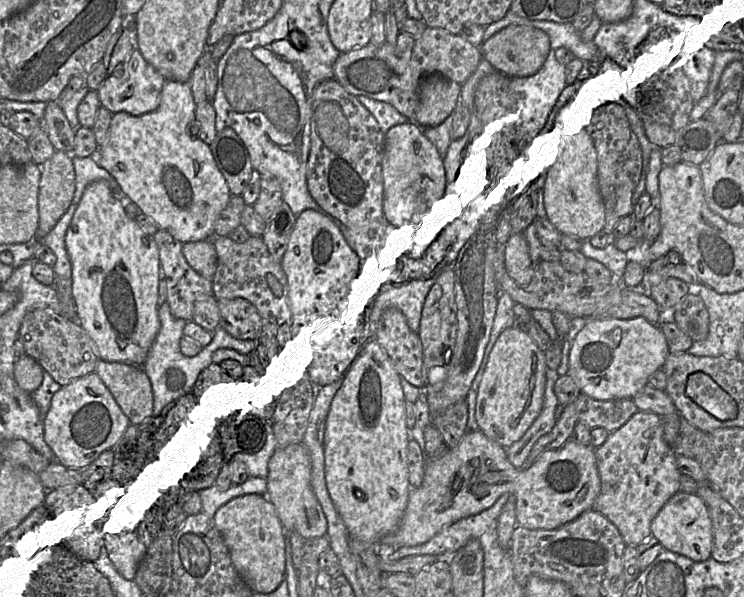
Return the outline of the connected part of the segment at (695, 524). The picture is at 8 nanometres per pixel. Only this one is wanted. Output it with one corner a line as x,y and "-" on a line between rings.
678,491
660,509
651,522
651,534
664,549
701,562
711,557
712,522
708,506
694,493

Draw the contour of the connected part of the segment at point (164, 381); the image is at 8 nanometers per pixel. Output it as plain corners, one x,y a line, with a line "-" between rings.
167,302
159,309
160,330
142,366
153,389
154,411
153,419
164,422
168,412
177,405
201,405
202,391
207,382
218,374
218,365
223,360
235,360
247,371
255,372
263,368
262,356
259,354
244,353
238,350
231,342
229,335
223,328
218,328
211,343
201,352
191,358
185,357
180,350
180,341
186,325
184,320
176,320
169,309

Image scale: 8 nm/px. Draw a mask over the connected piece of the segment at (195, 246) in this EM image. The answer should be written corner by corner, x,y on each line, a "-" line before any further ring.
209,241
184,243
182,252
193,270
213,282
218,271
217,252
213,243

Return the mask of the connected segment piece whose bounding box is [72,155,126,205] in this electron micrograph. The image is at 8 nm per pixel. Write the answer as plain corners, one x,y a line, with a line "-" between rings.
72,155
72,162
75,169
75,192
73,203
79,204
83,192
87,185
96,180
106,180
113,194
122,202
125,200
126,194
122,190
116,179
93,157
78,157

